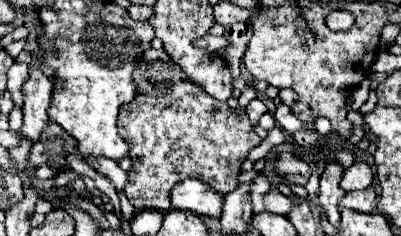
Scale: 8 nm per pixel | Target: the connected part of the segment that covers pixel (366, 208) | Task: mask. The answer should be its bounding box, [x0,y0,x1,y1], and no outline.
[340,187,376,213]

